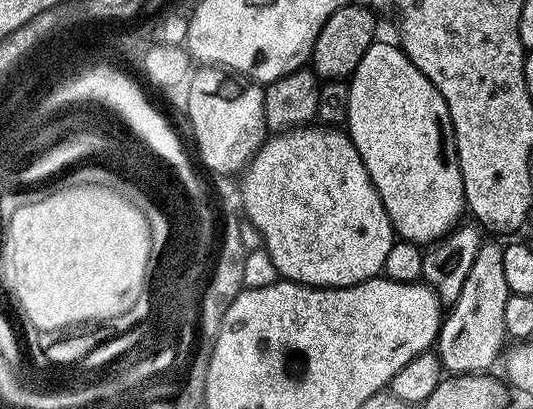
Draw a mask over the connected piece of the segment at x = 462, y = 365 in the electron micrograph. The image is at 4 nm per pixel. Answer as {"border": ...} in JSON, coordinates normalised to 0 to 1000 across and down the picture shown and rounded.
{"border":[[[904,594],[899,623],[884,665],[869,689],[869,711],[861,731],[848,738],[850,756],[833,768],[827,809],[820,817],[816,861],[827,878],[829,905],[837,914],[910,912],[925,890],[934,890],[951,844],[951,817],[944,800],[944,768],[951,751],[953,707],[949,670],[944,655],[946,606],[936,597]]]}

